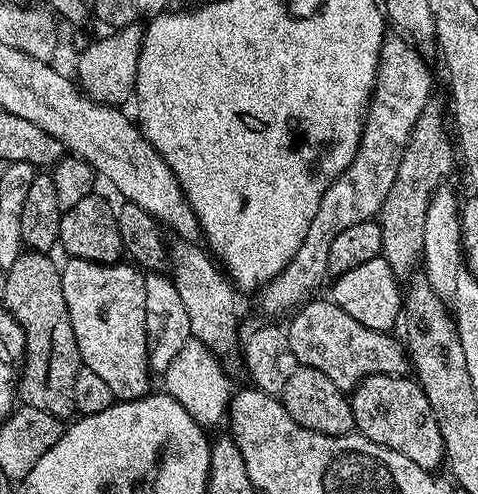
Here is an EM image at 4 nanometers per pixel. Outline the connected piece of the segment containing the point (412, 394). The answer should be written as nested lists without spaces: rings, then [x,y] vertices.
[[[401,375],[369,376],[366,380],[361,380],[350,396],[355,429],[372,442],[376,442],[380,446],[388,446],[392,450],[396,450],[396,454],[404,454],[404,458],[412,458],[412,462],[416,462],[421,468],[438,470],[438,467],[443,467],[446,455],[446,443],[442,440],[438,419],[421,384],[417,379],[406,379],[405,375]]]

